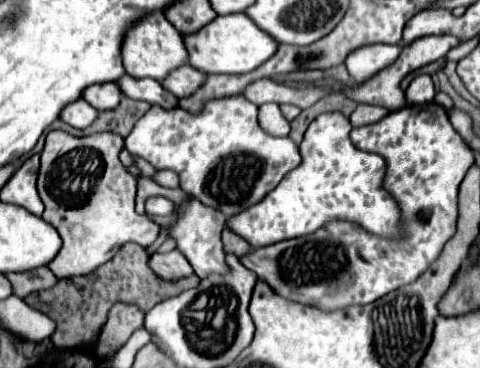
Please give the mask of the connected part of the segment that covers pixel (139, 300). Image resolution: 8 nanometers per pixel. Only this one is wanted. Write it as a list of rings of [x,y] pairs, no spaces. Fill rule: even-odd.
[[[125,243],[121,249],[113,255],[111,261],[95,269],[91,275],[81,275],[81,277],[71,277],[71,279],[59,279],[55,287],[43,289],[39,293],[31,293],[25,303],[39,309],[41,313],[49,315],[55,323],[57,329],[51,335],[51,341],[55,347],[61,349],[75,349],[83,343],[89,343],[93,335],[105,325],[109,309],[123,301],[123,303],[135,303],[143,311],[149,311],[153,305],[161,303],[167,297],[179,295],[187,289],[193,289],[199,285],[199,277],[191,275],[179,281],[163,281],[157,279],[155,273],[147,265],[149,253],[135,243]]]

